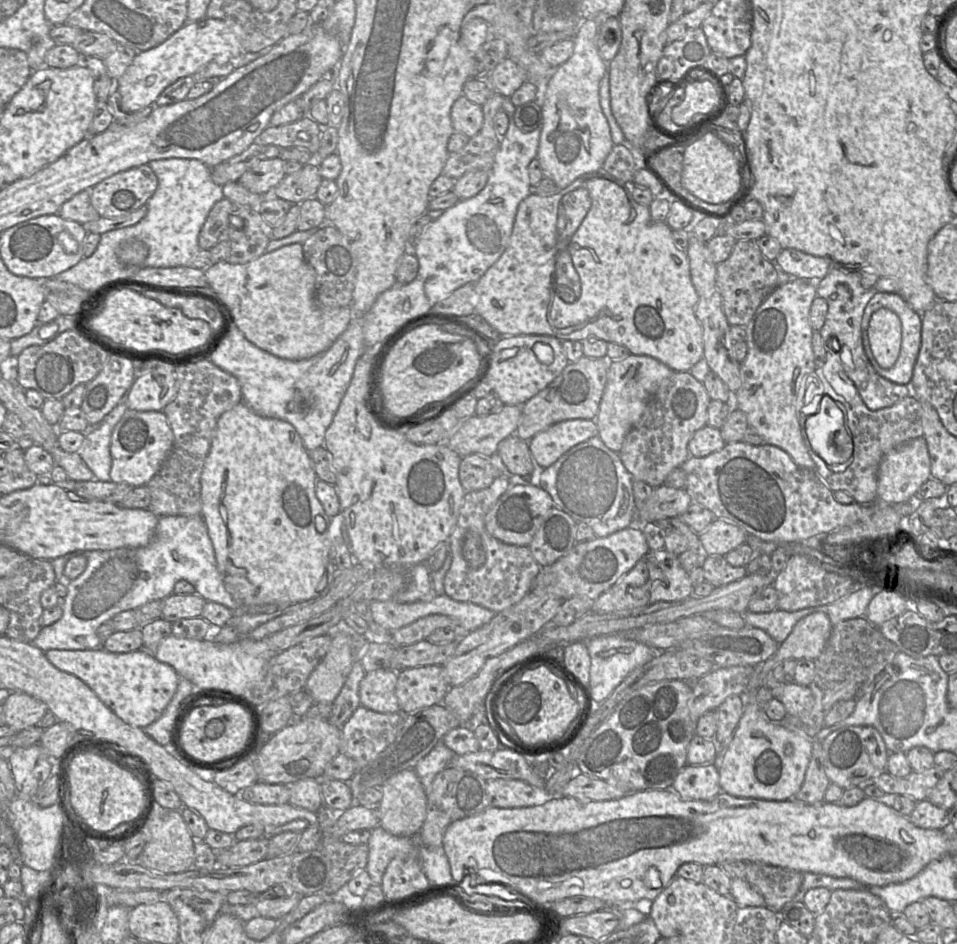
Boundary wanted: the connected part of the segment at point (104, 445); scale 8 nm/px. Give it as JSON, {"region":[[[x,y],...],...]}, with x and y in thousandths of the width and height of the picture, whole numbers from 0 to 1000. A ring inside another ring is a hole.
{"region":[[[134,416],[123,429],[101,450],[89,459],[89,466],[83,481],[103,510],[114,511],[117,495],[115,479],[117,458],[134,434]]]}

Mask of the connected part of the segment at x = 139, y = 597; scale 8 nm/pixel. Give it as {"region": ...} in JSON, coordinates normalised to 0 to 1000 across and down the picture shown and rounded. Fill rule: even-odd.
{"region":[[[210,546],[166,548],[161,569],[152,579],[75,585],[52,595],[59,617],[70,618],[70,629],[62,639],[66,646],[65,654],[56,661],[44,664],[33,680],[45,691],[106,685],[107,679],[101,667],[108,660],[126,648],[143,645],[158,637],[170,637],[182,629],[182,621],[188,614],[200,618],[205,629],[216,638],[232,640],[245,650],[254,648],[253,644],[257,643],[247,637],[234,621],[223,576]],[[82,588],[90,590],[91,601],[84,610],[71,615],[67,610],[67,602],[73,592]]]}

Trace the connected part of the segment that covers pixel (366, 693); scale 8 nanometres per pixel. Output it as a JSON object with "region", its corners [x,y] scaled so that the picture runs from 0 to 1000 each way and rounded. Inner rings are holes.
{"region":[[[410,709],[382,713],[375,726],[377,747],[397,755],[418,754],[413,735],[415,716],[415,712]]]}

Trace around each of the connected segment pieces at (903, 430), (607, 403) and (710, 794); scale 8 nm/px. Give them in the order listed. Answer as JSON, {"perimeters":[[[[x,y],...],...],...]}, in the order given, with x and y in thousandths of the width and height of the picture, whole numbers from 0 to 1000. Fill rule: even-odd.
{"perimeters":[[[[863,372],[862,383],[858,389],[853,389],[853,396],[858,403],[861,410],[861,417],[866,418],[873,425],[880,427],[885,435],[885,453],[891,465],[891,483],[886,495],[879,500],[870,499],[867,497],[861,487],[851,479],[846,467],[844,465],[842,454],[841,454],[841,444],[844,440],[851,439],[854,435],[854,430],[850,435],[840,436],[840,440],[837,442],[837,460],[839,467],[844,477],[845,482],[852,490],[852,499],[857,504],[857,506],[862,511],[862,513],[870,520],[883,520],[888,523],[892,531],[897,534],[911,534],[916,530],[916,517],[917,517],[917,497],[918,493],[924,485],[924,483],[931,477],[956,465],[959,463],[964,463],[964,452],[963,452],[963,431],[960,426],[954,418],[950,418],[939,426],[935,427],[930,431],[925,431],[917,434],[909,434],[901,422],[899,421],[897,413],[892,406],[887,401],[887,399],[882,394],[880,388],[875,383],[876,373],[870,375]]],[[[658,375],[651,381],[636,382],[634,406],[622,443],[625,462],[636,476],[645,480],[649,477],[654,461],[670,443],[677,425],[702,394],[705,393],[675,376]]],[[[718,809],[707,820],[702,835],[715,847],[743,847],[754,839],[747,809]]]]}

